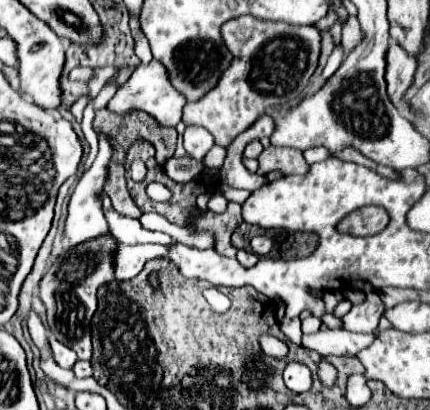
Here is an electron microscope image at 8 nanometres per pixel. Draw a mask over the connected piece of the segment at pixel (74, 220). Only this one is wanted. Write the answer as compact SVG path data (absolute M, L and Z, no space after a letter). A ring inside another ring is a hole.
M98 136L100 140L100 152L92 164L92 168L88 172L84 172L84 176L80 178L80 182L76 184L74 192L72 192L72 198L68 202L68 216L66 216L66 222L64 222L64 248L74 248L78 244L84 244L92 238L98 238L98 236L106 236L110 230L108 230L108 224L104 220L104 214L102 214L102 204L100 204L100 198L98 194L102 194L102 188L104 188L104 178L106 178L106 170L108 170L108 162L110 162L110 156L112 156L112 148L110 148L110 142L108 138L104 136Z

